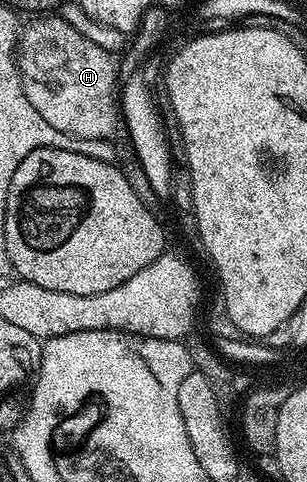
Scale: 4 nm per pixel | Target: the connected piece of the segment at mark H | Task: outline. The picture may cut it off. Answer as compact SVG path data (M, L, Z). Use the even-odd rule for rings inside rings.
M41 16L38 22L24 27L19 38L20 69L23 71L24 88L33 102L33 107L51 124L51 128L59 128L59 132L67 132L83 140L96 138L112 139L119 128L119 66L103 47L92 42L81 30L76 30L69 22L61 18Z

